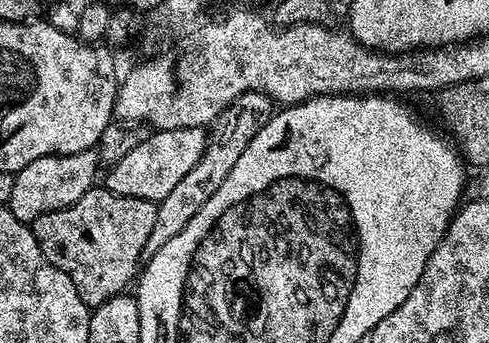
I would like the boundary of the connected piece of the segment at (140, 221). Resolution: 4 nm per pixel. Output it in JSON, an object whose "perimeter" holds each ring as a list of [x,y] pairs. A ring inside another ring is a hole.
{"perimeter":[[[93,186],[78,198],[78,202],[53,212],[44,212],[30,227],[42,254],[46,254],[48,261],[74,282],[74,290],[78,290],[82,302],[86,302],[89,309],[94,309],[102,302],[121,295],[127,289],[124,287],[133,283],[141,267],[146,238],[150,238],[155,217],[156,204],[153,201],[126,198],[103,186]]]}

